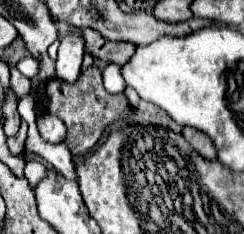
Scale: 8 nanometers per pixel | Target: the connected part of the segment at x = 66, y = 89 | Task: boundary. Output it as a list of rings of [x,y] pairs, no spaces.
[[[93,64],[81,72],[81,76],[75,84],[63,82],[59,78],[51,78],[51,80],[47,80],[47,84],[43,88],[41,108],[63,120],[63,124],[67,126],[67,136],[63,142],[67,144],[67,148],[71,150],[73,156],[87,154],[101,140],[107,126],[111,126],[113,122],[117,122],[121,118],[131,118],[131,114],[135,112],[123,92],[121,94],[105,92],[101,74],[103,72],[99,70],[99,66]]]

